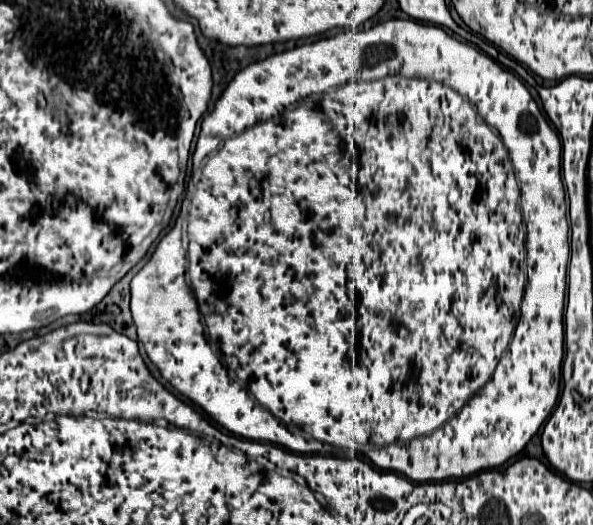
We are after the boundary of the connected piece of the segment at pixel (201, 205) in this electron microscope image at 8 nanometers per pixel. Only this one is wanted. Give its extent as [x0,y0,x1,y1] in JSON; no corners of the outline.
[131,19,571,483]

